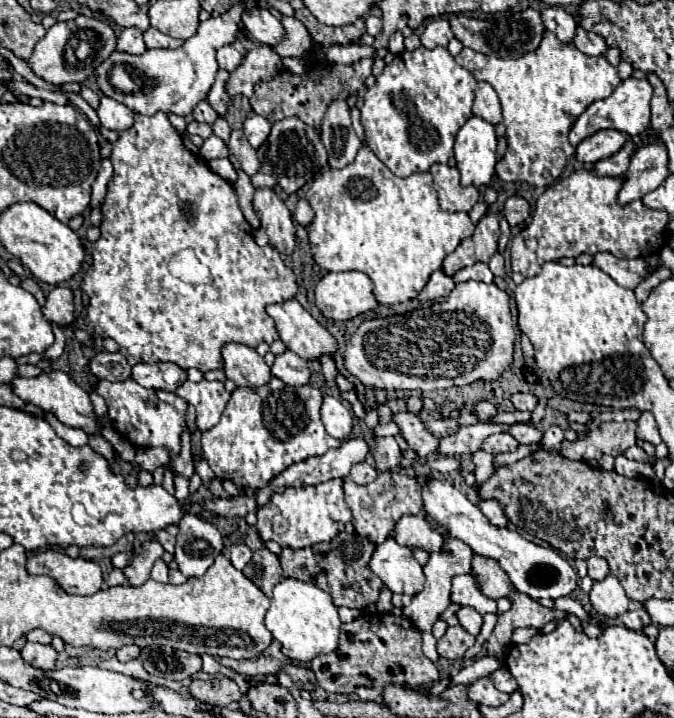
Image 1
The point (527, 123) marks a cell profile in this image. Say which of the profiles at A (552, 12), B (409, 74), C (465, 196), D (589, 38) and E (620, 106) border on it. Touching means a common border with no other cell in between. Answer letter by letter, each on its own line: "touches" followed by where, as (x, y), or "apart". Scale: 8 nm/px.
A: touches (557, 38)
B: touches (465, 69)
C: apart
D: touches (586, 53)
E: touches (584, 111)

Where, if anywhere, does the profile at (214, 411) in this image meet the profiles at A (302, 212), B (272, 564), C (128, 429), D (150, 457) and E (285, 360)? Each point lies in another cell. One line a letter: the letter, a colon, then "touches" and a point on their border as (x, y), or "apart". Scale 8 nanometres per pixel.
A: apart
B: apart
C: touches (181, 397)
D: apart
E: apart

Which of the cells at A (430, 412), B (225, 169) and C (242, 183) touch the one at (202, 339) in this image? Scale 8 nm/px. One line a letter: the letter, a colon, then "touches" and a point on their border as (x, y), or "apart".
A: apart
B: touches (218, 174)
C: touches (240, 208)

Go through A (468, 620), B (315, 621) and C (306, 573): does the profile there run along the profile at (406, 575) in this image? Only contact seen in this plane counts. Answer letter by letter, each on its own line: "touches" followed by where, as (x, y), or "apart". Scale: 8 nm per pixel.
A: apart
B: apart
C: touches (372, 570)

